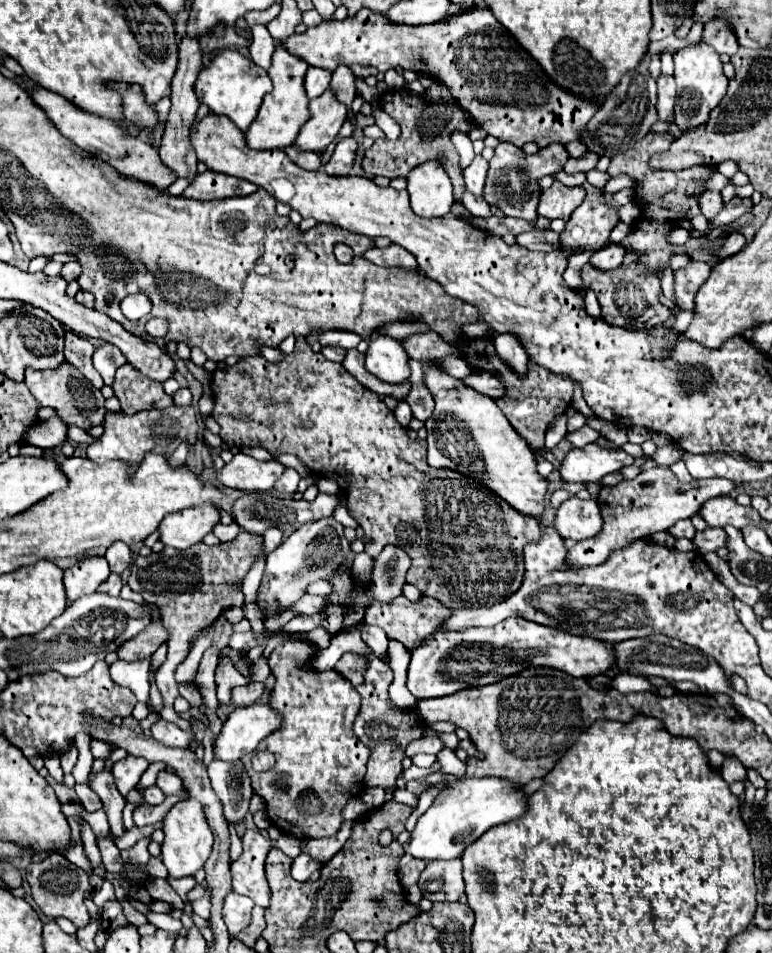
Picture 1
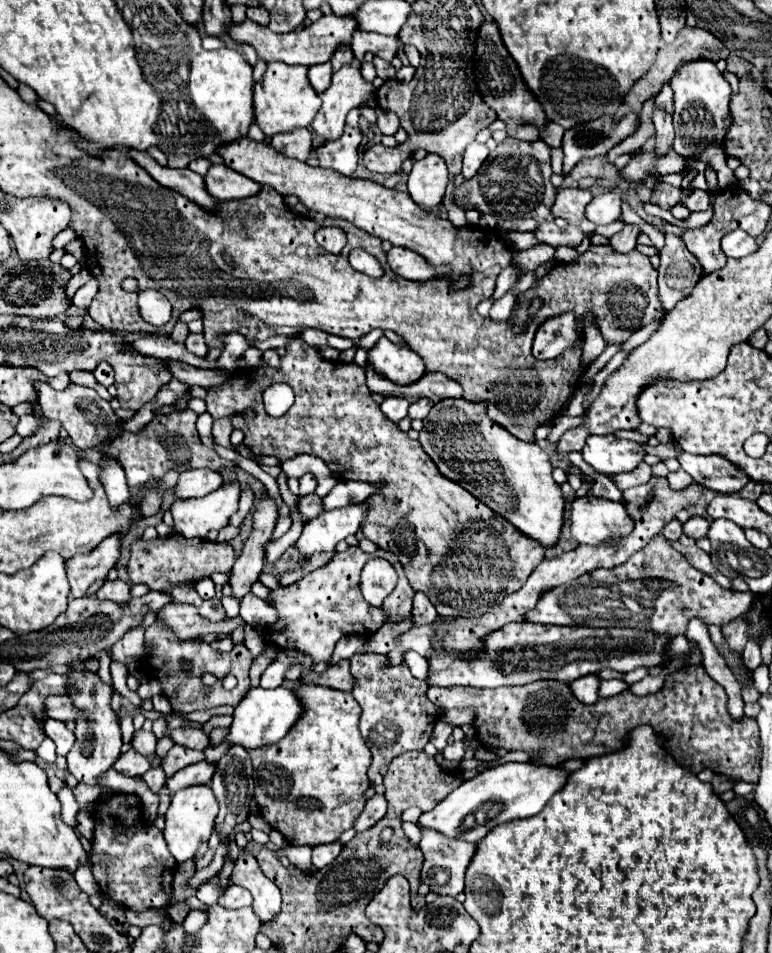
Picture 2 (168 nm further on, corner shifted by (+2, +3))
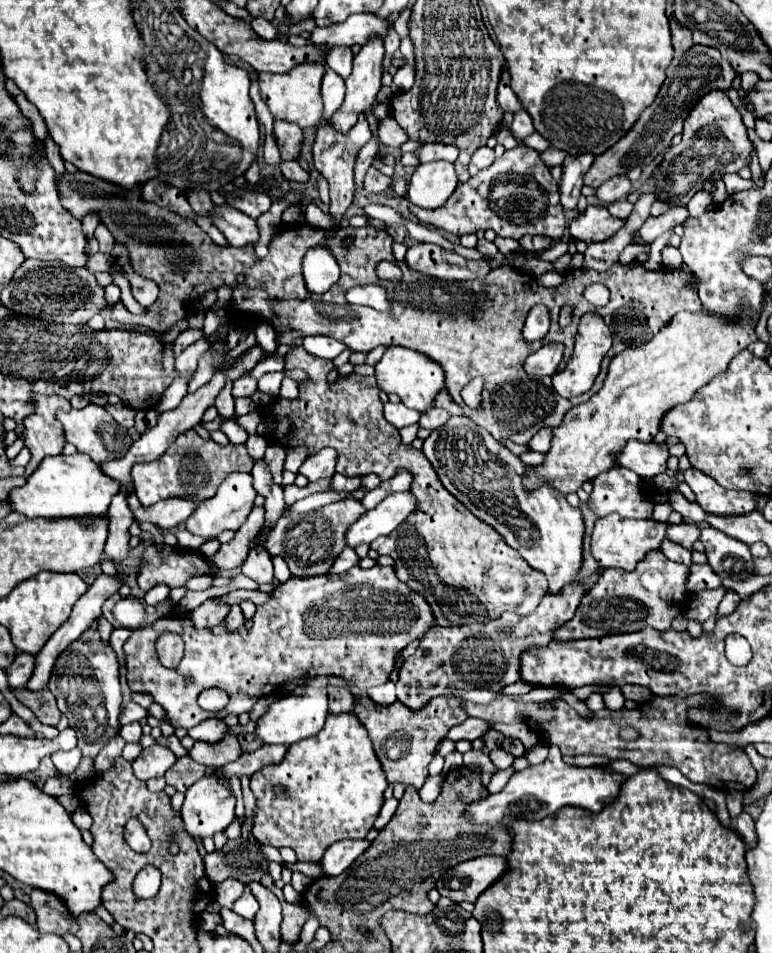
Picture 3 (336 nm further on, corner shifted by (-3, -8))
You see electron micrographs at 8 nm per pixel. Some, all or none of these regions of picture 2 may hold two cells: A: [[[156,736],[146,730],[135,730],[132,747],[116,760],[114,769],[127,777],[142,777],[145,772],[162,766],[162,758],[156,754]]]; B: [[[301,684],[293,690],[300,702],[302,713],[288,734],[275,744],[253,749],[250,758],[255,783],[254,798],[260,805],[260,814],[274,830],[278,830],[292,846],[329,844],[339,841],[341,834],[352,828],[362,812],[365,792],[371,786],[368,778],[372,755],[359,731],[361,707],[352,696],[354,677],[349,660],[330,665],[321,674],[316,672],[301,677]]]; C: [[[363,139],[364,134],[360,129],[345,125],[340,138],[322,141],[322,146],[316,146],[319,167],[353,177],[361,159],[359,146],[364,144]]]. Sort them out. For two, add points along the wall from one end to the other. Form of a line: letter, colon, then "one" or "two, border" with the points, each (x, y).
A: two, border (133, 746), (148, 760), (151, 766)
B: two, border (302, 683), (307, 681), (350, 692)
C: one

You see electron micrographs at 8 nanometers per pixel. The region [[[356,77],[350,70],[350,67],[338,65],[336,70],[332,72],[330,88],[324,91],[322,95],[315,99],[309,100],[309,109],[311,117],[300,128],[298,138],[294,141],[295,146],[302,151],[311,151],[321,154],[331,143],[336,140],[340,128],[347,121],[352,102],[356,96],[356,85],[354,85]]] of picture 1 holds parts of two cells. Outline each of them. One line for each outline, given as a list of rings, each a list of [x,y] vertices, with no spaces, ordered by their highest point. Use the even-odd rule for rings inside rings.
[[[338,65],[336,70],[332,72],[330,88],[333,88],[336,98],[339,102],[351,108],[354,97],[356,96],[356,85],[354,85],[356,77],[350,70],[350,67]]]
[[[333,88],[327,89],[322,95],[309,100],[311,117],[300,128],[295,146],[302,151],[321,154],[336,140],[340,128],[347,121],[350,108],[336,98]]]

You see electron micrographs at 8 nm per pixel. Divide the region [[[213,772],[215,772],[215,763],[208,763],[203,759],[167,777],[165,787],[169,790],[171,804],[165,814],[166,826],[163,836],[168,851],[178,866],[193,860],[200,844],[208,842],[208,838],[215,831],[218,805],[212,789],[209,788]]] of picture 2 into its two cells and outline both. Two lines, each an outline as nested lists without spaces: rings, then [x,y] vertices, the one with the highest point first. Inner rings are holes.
[[[204,759],[178,770],[173,776],[167,777],[165,787],[169,790],[169,797],[173,797],[176,791],[190,786],[209,786],[213,772],[215,763],[208,763]]]
[[[205,785],[190,786],[176,791],[171,797],[171,804],[166,811],[166,826],[163,831],[168,851],[179,866],[193,860],[195,852],[203,842],[214,832],[218,805],[212,789]]]

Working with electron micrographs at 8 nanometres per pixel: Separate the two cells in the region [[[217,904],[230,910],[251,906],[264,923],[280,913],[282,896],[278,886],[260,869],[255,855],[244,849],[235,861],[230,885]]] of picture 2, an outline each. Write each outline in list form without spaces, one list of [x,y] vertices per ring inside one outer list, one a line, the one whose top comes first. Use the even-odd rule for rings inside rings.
[[[242,850],[235,861],[230,884],[249,890],[253,898],[251,905],[260,921],[268,922],[280,913],[282,896],[278,886],[260,869],[258,860],[250,850]]]
[[[230,884],[227,890],[224,892],[217,904],[219,907],[235,910],[238,908],[251,906],[253,898],[249,890],[241,888],[240,886]]]

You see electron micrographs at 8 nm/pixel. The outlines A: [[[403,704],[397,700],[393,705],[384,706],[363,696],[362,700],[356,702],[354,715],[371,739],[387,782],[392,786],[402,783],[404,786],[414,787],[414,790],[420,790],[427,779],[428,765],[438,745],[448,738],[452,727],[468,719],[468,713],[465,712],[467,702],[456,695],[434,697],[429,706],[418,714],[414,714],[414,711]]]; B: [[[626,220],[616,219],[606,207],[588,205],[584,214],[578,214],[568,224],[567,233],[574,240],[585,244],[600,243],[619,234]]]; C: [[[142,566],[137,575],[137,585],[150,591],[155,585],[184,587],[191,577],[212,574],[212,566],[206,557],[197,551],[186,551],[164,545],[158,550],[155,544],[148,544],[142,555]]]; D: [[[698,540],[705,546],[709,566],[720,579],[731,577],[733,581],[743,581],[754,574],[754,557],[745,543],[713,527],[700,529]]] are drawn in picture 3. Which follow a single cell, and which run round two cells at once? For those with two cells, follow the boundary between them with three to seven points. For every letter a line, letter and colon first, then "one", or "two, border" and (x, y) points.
A: one
B: one
C: one
D: one

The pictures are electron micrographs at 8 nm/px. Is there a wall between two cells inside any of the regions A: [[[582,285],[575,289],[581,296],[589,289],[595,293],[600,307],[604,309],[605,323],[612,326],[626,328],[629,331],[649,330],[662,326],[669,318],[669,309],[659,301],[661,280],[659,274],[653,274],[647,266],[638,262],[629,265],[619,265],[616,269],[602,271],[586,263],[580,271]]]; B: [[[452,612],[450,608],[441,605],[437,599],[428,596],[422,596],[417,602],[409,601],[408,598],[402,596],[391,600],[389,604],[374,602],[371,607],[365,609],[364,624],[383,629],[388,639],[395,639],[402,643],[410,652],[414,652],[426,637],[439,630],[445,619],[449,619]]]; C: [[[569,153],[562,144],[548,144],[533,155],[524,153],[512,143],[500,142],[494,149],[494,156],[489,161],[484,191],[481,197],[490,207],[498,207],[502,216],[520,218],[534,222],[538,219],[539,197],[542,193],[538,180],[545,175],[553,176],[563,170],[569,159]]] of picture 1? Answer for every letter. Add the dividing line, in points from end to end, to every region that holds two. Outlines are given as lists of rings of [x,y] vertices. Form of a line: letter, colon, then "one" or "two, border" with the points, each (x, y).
A: one
B: one
C: one

